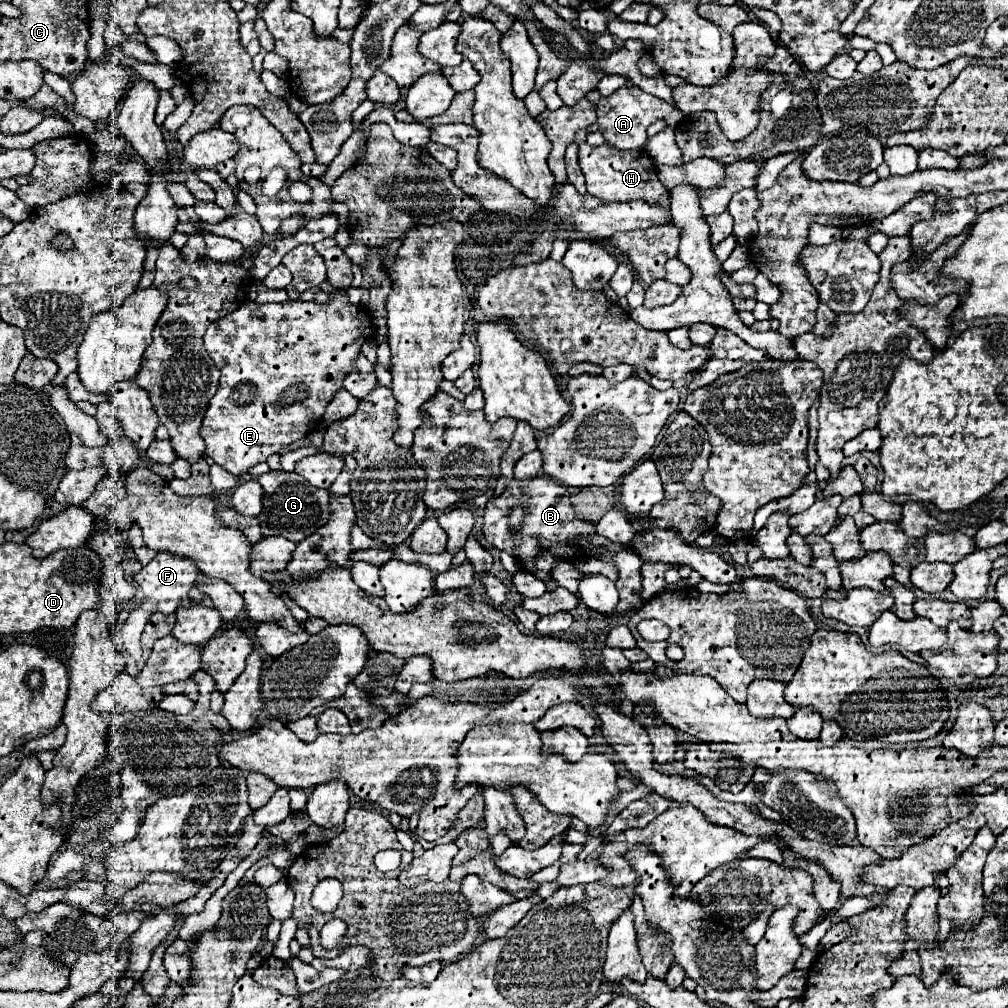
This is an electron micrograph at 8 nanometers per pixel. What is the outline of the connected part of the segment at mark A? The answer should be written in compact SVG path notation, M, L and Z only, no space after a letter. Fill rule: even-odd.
M622 86L616 92L612 92L606 98L600 98L598 102L598 126L600 132L606 140L606 144L618 148L618 150L644 150L646 148L646 130L652 122L664 118L668 122L668 126L676 126L682 120L682 112L678 112L674 106L670 106L668 102L646 94L644 90L640 90L638 86Z

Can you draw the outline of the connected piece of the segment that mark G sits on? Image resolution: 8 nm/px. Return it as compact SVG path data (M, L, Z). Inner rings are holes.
M270 470L258 476L258 482L264 488L264 498L262 498L264 508L258 514L262 536L284 536L292 542L300 542L326 522L328 490L314 488L300 474L284 472L284 470Z

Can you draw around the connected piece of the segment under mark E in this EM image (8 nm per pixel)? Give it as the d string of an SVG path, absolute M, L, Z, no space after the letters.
M332 236L316 242L314 248L326 262L327 281L342 291L332 294L332 302L314 304L286 300L280 304L258 304L248 300L234 312L212 322L204 334L206 352L220 368L222 376L218 392L210 400L210 406L204 414L200 436L206 442L206 456L236 476L246 474L250 466L266 462L270 454L294 444L316 428L328 402L342 388L344 376L352 370L352 362L360 354L360 346L374 334L366 308L350 304L344 293L352 282L352 262L348 256L336 246Z

